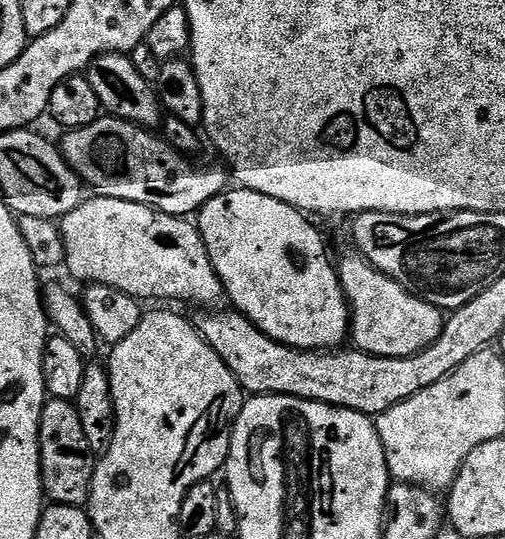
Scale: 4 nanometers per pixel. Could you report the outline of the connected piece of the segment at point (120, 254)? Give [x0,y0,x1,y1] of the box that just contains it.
[61,195,224,309]

